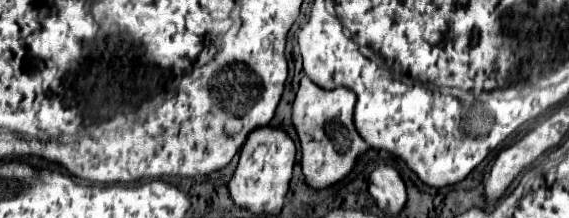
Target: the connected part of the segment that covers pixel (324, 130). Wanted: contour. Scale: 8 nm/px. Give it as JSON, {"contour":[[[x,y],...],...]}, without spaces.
{"contour":[[[303,77],[301,87],[293,101],[293,127],[297,131],[301,143],[301,169],[305,175],[305,183],[313,189],[327,189],[341,179],[345,179],[359,157],[369,151],[369,145],[355,131],[353,125],[353,109],[355,109],[355,93],[351,89],[339,87],[325,91],[311,83],[311,79]]]}

